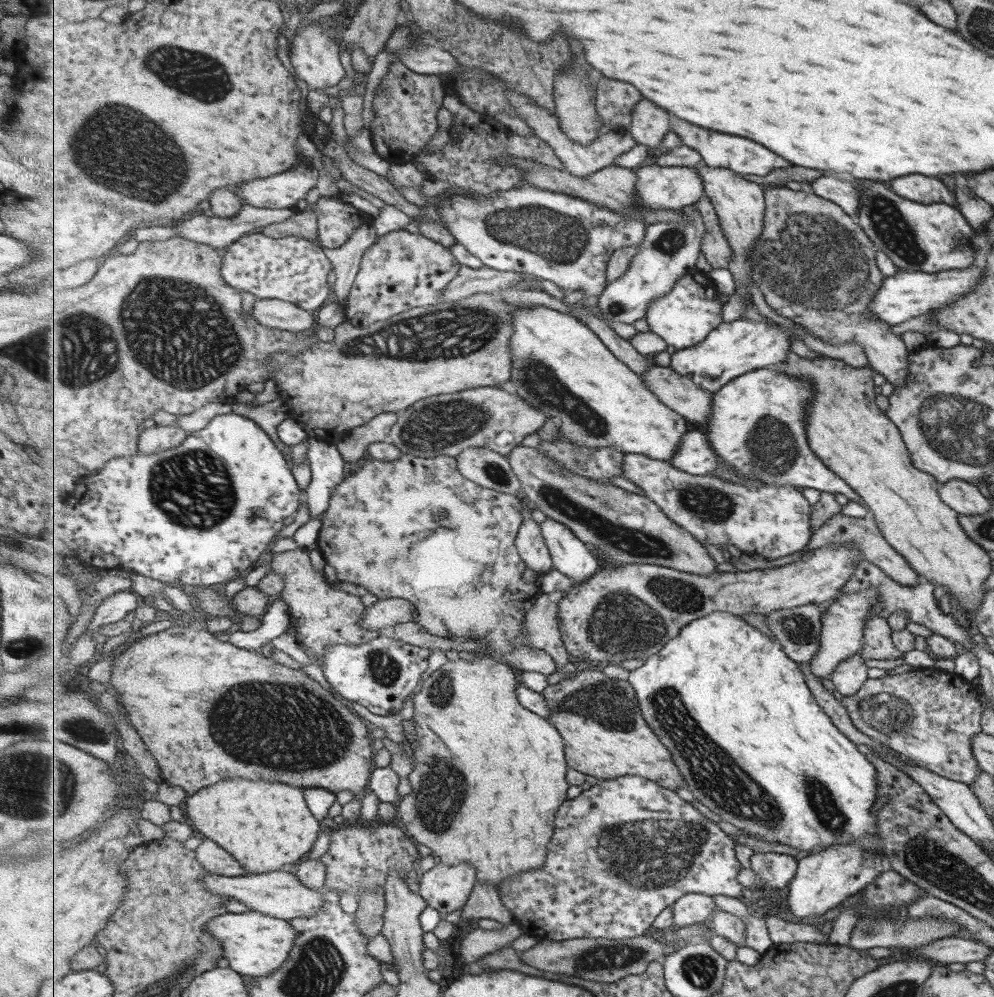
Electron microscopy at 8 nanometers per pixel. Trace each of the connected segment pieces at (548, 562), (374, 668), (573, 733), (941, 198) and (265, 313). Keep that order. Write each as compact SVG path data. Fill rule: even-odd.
M528 514L518 535L518 551L527 563L528 568L539 574L548 573L553 566L548 544L543 538L541 524L535 522Z
M380 636L365 644L336 644L319 663L324 678L340 697L363 705L373 714L389 716L401 710L405 698L419 686L419 680L429 668L431 651L395 637Z
M587 669L562 681L567 682L563 694L559 690L561 680L553 685L553 692L557 698L565 698L565 702L549 702L551 685L541 693L547 699L547 706L550 708L551 724L559 729L566 742L566 758L571 768L603 780L633 774L670 789L687 787L679 768L671 760L671 752L647 726L637 702L634 685L628 679L617 680L609 678L602 671ZM611 694L615 702L609 702Z
M919 174L899 176L899 178L891 180L891 184L888 184L888 186L891 186L891 190L896 195L907 200L921 204L941 202L952 207L956 206L953 192L949 192L949 188L946 188L943 182L929 178L929 176L919 176Z
M257 299L252 312L259 324L282 331L310 333L317 324L316 312L305 310L291 301Z

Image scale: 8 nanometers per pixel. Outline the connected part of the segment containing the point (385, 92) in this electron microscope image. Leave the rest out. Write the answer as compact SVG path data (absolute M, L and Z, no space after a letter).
M402 62L391 65L390 71L382 78L373 99L374 117L370 136L375 152L380 158L391 163L412 162L425 146L439 132L437 114L443 108L445 90L439 75L417 74Z

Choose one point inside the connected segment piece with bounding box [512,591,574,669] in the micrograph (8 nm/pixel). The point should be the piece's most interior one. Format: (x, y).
(543, 631)

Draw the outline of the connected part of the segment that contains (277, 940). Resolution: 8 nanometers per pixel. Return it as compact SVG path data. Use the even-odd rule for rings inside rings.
M257 911L222 914L210 920L206 928L211 936L221 941L230 968L251 978L263 978L278 971L290 959L298 943L298 933L289 920Z

